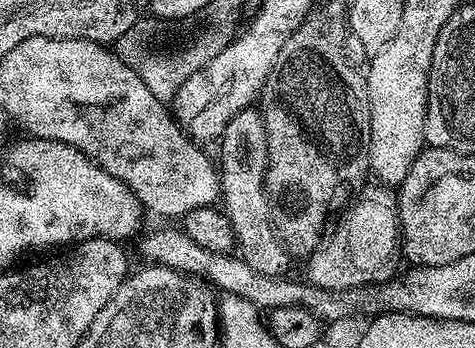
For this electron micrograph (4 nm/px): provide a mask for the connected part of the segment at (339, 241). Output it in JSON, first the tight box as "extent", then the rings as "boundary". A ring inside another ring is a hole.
{"extent":[306,186,400,291],"boundary":[[[364,186],[358,192],[359,200],[355,204],[352,202],[338,216],[335,232],[333,227],[326,242],[306,256],[306,282],[326,291],[353,291],[364,289],[370,283],[383,285],[396,278],[394,255],[397,255],[400,242],[399,201],[390,186],[374,186]]]}

